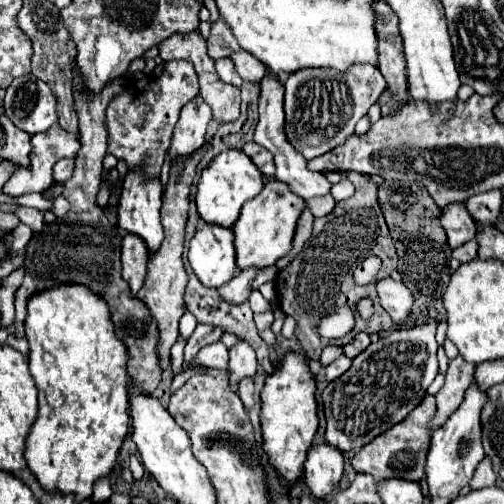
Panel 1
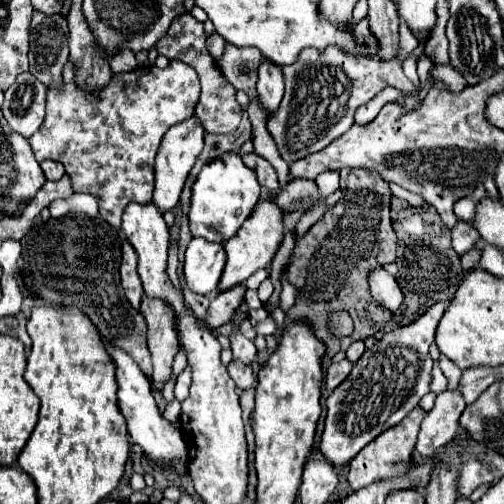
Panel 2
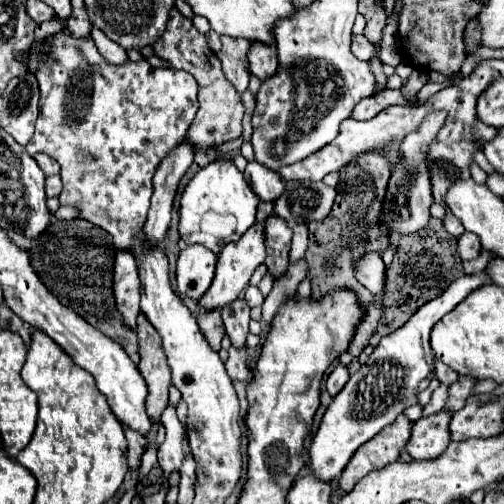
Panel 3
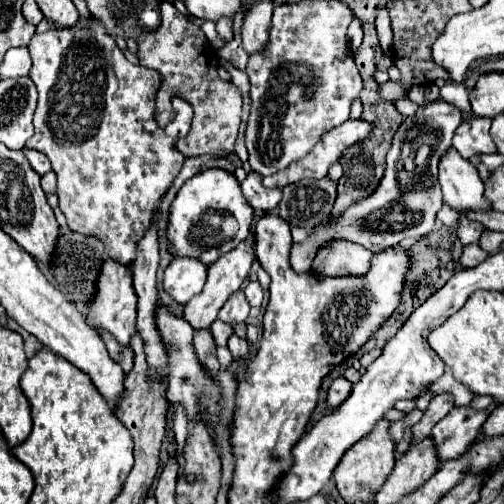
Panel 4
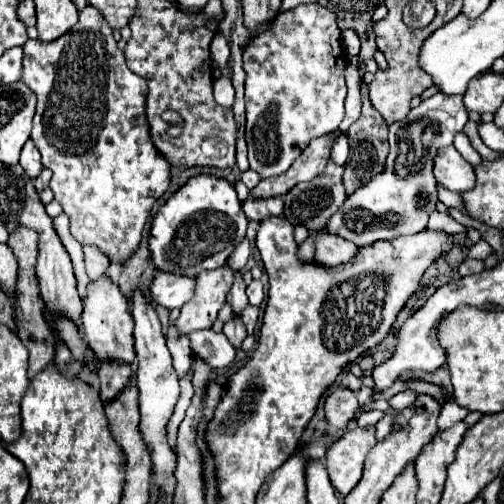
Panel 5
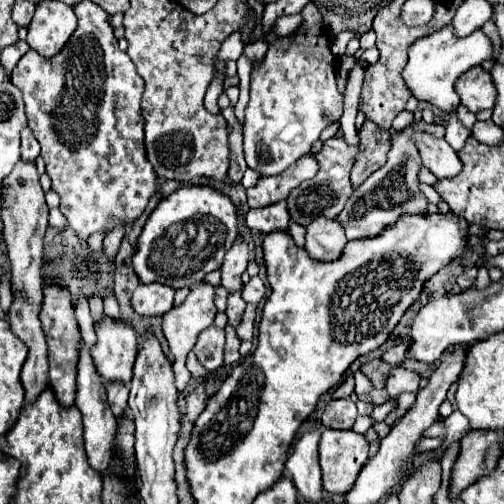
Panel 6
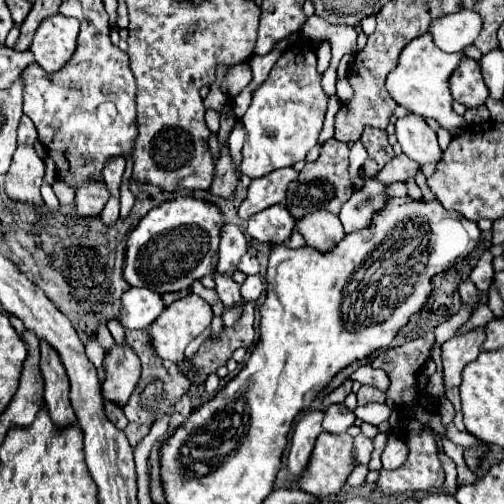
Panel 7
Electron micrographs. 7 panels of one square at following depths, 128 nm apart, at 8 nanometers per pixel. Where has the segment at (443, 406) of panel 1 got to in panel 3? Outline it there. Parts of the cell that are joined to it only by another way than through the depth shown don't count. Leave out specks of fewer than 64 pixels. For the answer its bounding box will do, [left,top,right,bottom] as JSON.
[406,412,450,462]

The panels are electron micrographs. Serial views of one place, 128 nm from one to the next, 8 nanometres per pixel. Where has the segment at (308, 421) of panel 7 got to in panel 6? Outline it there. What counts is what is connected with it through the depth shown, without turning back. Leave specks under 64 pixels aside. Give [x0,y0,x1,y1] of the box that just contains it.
[286,432,324,502]

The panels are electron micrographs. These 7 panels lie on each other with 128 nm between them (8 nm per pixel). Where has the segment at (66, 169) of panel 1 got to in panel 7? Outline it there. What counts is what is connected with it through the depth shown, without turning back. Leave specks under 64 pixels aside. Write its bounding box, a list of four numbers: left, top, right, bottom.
[18,116,38,144]

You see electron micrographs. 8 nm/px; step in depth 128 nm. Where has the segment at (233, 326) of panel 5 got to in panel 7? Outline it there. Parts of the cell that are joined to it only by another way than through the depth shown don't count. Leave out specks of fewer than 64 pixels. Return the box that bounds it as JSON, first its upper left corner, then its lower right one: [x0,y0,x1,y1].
[212,272,240,306]

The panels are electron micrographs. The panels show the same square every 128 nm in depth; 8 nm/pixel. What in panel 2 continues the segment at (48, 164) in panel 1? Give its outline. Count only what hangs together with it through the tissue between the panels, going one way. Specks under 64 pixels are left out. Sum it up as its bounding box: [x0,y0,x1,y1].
[28,60,200,228]

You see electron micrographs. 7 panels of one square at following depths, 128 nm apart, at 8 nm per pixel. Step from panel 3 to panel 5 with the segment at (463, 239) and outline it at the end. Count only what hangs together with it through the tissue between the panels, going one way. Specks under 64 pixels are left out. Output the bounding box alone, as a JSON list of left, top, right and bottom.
[458,258,484,276]

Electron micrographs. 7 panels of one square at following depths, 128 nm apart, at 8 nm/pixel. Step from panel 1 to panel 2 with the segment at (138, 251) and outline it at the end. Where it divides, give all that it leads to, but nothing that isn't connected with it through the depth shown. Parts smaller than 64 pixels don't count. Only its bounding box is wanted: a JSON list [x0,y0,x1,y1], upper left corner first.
[120,240,142,310]

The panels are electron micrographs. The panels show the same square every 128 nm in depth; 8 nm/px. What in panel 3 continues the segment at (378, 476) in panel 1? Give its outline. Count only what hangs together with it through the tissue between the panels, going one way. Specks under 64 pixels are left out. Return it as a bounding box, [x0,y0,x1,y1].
[340,416,412,492]

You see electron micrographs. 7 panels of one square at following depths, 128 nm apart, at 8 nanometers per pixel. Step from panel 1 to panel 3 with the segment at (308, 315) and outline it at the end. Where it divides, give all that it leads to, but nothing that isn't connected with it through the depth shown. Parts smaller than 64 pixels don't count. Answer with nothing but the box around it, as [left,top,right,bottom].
[306,152,390,356]

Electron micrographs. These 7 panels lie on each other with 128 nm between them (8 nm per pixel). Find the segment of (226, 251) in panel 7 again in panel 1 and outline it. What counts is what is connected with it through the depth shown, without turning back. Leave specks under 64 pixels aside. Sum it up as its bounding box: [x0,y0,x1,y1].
[228,340,256,386]

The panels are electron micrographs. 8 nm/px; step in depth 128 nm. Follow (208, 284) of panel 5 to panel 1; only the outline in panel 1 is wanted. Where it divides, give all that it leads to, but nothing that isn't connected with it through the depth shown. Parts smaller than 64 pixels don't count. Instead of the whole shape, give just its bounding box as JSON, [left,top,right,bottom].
[230,50,304,270]

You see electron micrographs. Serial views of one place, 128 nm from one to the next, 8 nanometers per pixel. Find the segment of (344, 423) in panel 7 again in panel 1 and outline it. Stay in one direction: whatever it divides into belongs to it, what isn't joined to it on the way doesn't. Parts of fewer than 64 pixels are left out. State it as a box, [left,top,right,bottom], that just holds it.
[326,356,352,382]

